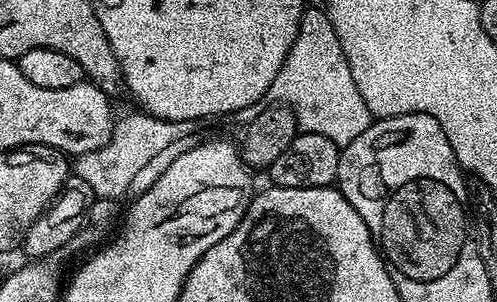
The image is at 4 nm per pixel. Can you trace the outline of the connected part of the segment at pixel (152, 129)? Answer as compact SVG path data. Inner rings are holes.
M140 110L134 112L134 116L125 116L122 120L120 117L114 123L111 138L103 146L99 146L99 150L84 152L82 156L76 157L72 161L71 168L76 179L94 197L120 201L121 195L125 196L128 193L131 178L134 177L138 169L146 165L166 145L178 141L184 135L191 135L195 132L195 124L192 120L183 122L160 120Z

